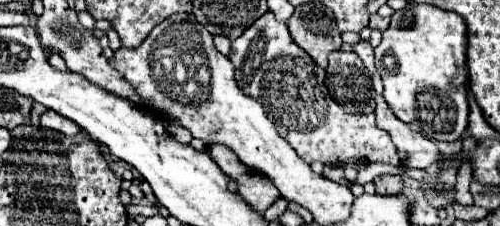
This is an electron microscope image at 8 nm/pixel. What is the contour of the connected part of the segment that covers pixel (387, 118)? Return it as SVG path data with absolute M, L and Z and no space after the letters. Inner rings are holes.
M376 94L374 97L376 113L376 125L384 129L400 155L400 161L410 167L410 169L428 169L430 165L440 163L440 153L438 147L432 139L420 135L418 131L410 129L406 123L402 123L388 107L382 95Z

